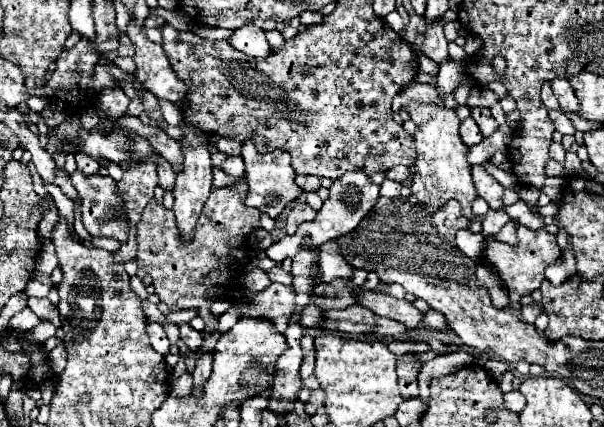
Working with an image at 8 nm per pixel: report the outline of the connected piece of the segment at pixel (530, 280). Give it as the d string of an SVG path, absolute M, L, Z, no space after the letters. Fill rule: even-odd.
M518 224L516 238L518 238L516 246L496 242L496 240L486 240L486 246L484 246L484 260L498 272L500 280L508 286L508 294L510 294L512 302L518 302L522 296L538 290L544 280L544 266L558 260L558 256L562 252L560 246L556 244L556 236L546 232L546 228L530 230L530 228Z

